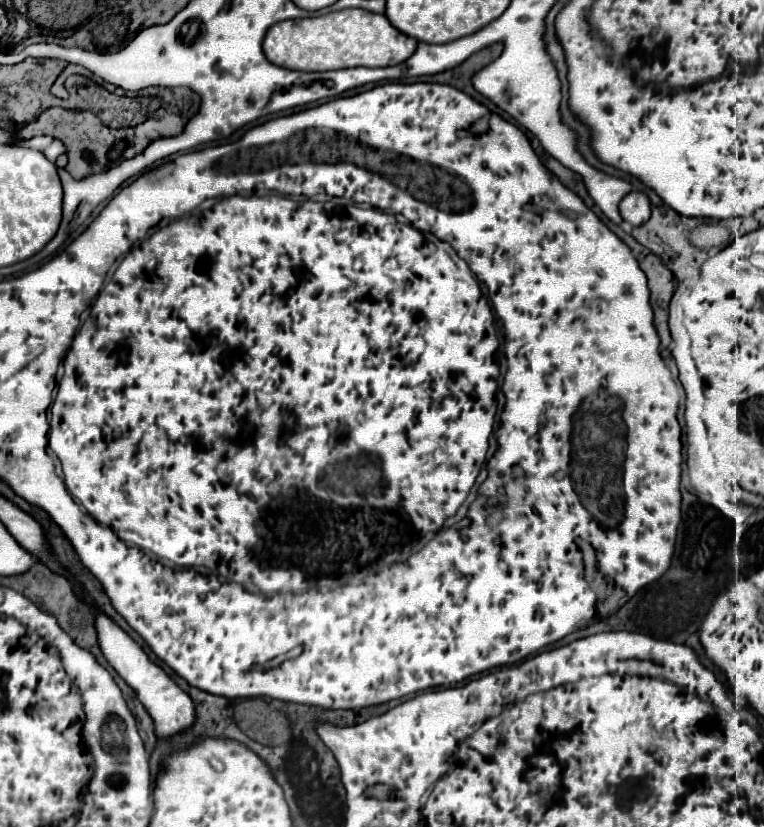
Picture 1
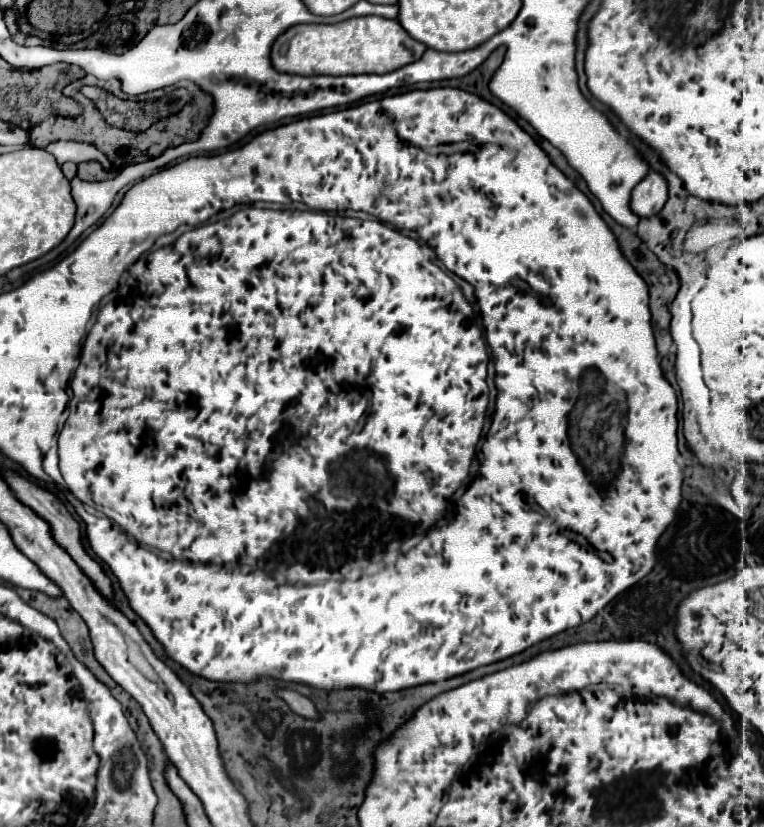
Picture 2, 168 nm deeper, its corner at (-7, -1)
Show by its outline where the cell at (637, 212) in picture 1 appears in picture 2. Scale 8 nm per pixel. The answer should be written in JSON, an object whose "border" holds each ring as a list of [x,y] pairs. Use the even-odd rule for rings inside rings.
{"border":[[[649,172],[643,182],[639,182],[631,196],[631,208],[641,218],[651,218],[659,214],[659,210],[667,202],[667,180],[659,172]]]}

